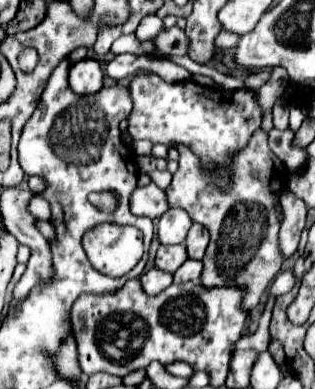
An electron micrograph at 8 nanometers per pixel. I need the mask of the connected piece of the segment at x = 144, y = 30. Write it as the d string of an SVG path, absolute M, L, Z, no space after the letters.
M144 17L136 29L136 39L138 41L150 41L156 39L156 33L164 29L164 23L160 17Z

